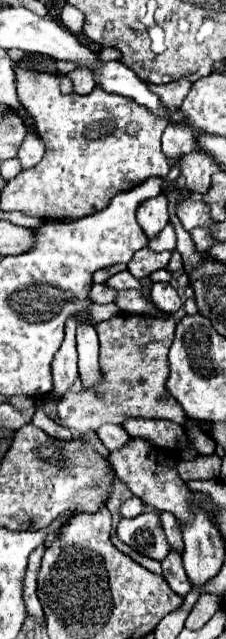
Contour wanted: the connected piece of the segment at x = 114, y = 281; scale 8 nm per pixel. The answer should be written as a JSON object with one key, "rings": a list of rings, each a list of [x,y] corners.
{"rings":[[[120,271],[120,273],[112,275],[112,277],[108,277],[106,285],[114,287],[114,289],[140,289],[140,291],[144,291],[146,299],[150,299],[150,285],[152,283],[148,279],[138,281],[136,277],[130,275],[130,271]]]}

